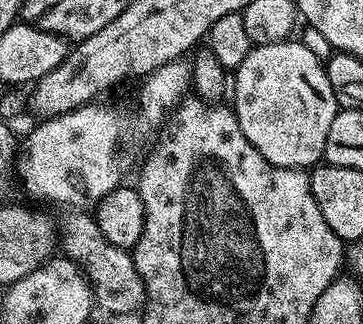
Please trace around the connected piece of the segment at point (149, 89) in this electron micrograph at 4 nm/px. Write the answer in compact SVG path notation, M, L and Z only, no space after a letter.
M184 59L178 61L171 61L170 64L164 64L156 72L152 72L148 78L145 78L141 82L140 89L140 109L126 109L118 105L100 105L104 103L93 103L91 105L84 105L82 108L76 108L72 112L68 112L62 116L45 118L40 125L34 128L30 135L27 137L25 143L23 140L22 148L16 163L16 172L20 177L23 189L32 197L36 199L44 199L46 201L52 201L54 203L60 203L62 205L68 205L76 209L88 209L88 211L93 210L97 205L99 205L102 198L110 193L110 191L119 188L123 184L123 177L132 167L135 159L136 153L138 151L137 143L141 141L142 135L148 134L152 128L158 128L164 121L166 113L171 114L174 110L177 110L183 101L189 96L192 87L192 65Z

